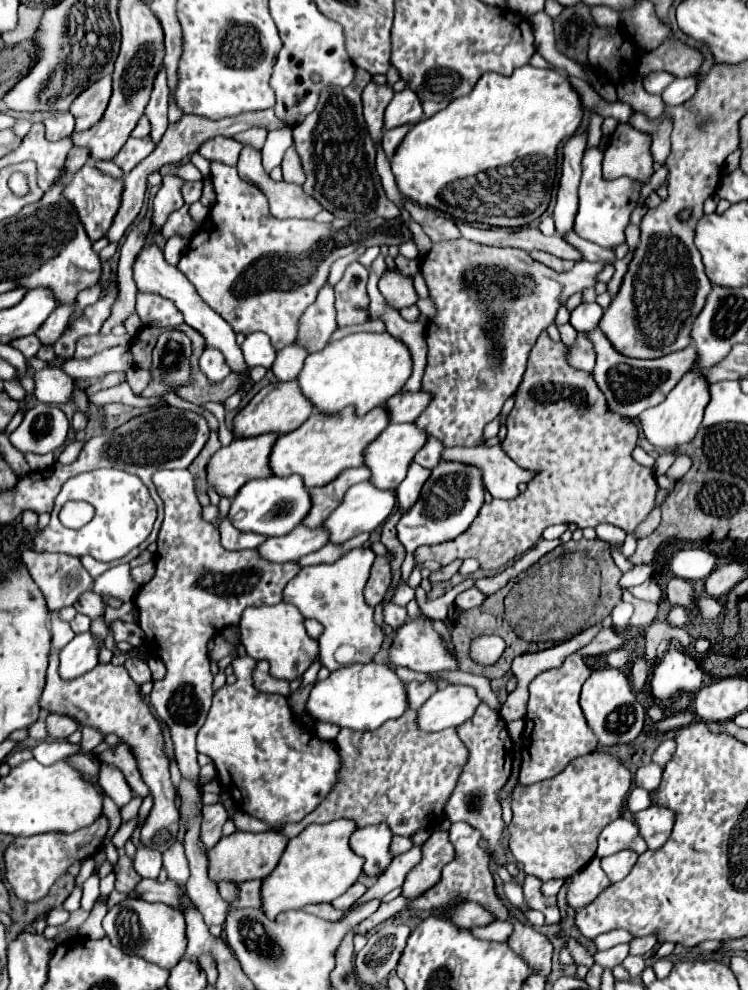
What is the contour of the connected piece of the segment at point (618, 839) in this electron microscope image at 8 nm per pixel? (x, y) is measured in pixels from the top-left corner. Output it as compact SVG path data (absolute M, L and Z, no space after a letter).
M614 820L610 822L598 836L598 850L596 850L596 856L598 858L604 858L604 856L612 856L620 850L636 850L638 854L642 854L644 850L647 850L646 842L644 838L640 838L638 834L638 828L632 820Z

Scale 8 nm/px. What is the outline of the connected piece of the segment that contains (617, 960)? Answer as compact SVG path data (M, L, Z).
M618 944L610 950L598 950L594 954L594 962L600 964L602 968L614 968L618 964L622 964L622 960L628 956L628 944Z

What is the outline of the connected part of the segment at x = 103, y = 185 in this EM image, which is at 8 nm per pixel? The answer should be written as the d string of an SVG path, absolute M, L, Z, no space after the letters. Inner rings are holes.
M82 166L74 176L72 180L64 186L64 198L76 208L78 212L78 218L88 234L88 238L92 242L100 240L106 230L110 228L112 224L112 218L116 214L116 208L120 208L120 192L122 192L122 182L120 180L114 180L106 174L102 174L98 168L94 166Z

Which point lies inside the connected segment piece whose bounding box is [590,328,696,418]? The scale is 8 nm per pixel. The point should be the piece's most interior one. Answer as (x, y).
(631, 386)

